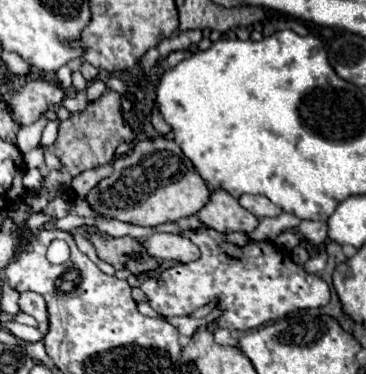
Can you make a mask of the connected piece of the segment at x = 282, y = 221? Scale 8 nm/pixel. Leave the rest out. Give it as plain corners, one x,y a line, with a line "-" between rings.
282,212
280,216
274,216
274,218
262,218
258,228
248,234
252,240
268,240
268,242
274,242
278,238
278,234
286,232
286,230
296,230
300,224
300,220
292,214
286,214

